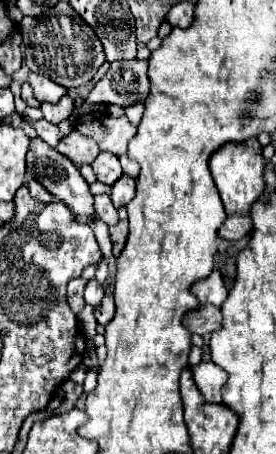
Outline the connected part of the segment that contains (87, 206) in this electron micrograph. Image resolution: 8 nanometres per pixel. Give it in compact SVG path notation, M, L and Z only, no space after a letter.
M36 138L36 140L30 142L26 164L28 164L28 174L34 176L34 180L40 182L56 200L60 200L62 204L68 204L68 210L74 212L74 216L78 220L90 222L90 220L96 218L94 196L88 190L88 182L82 178L82 174L78 172L78 168L66 156L62 156L60 152L56 152L48 144L44 144L40 138Z

